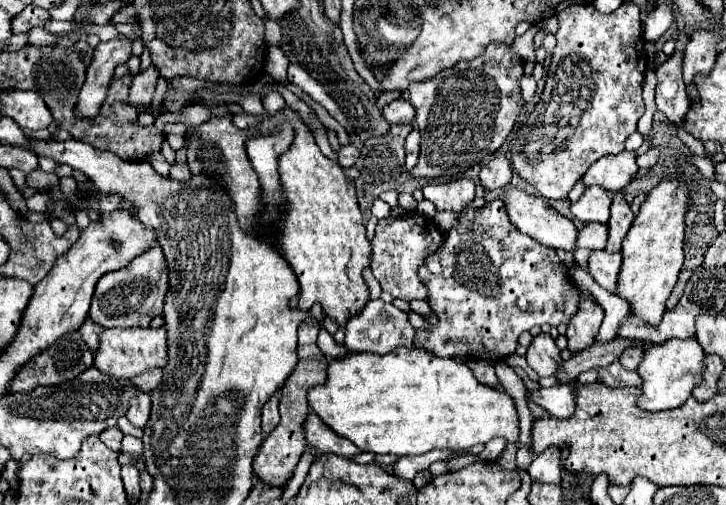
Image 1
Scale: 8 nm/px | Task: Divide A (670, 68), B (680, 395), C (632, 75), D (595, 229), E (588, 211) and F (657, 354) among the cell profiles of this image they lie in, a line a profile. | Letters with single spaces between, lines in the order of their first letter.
A
B F
C
D
E

